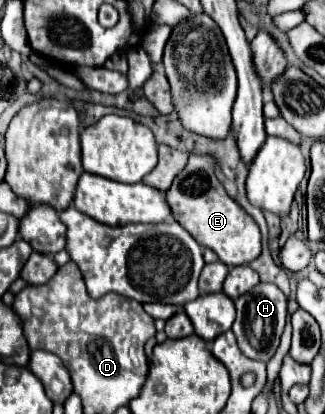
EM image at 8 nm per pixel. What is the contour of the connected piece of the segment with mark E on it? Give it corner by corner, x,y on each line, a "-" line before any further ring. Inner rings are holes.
190,155
184,171
174,179
164,199
172,211
172,219
178,221
200,245
212,249
228,267
248,265
260,255
260,229
256,221
228,197
216,175
214,159
208,155

